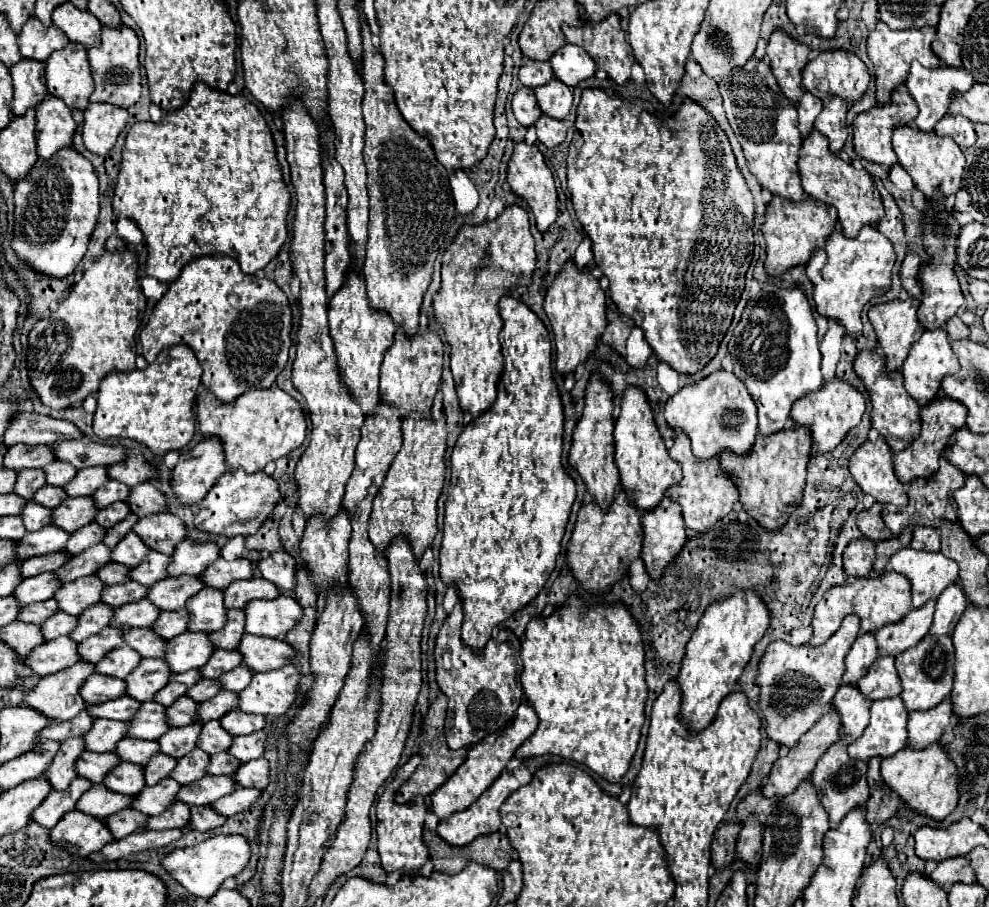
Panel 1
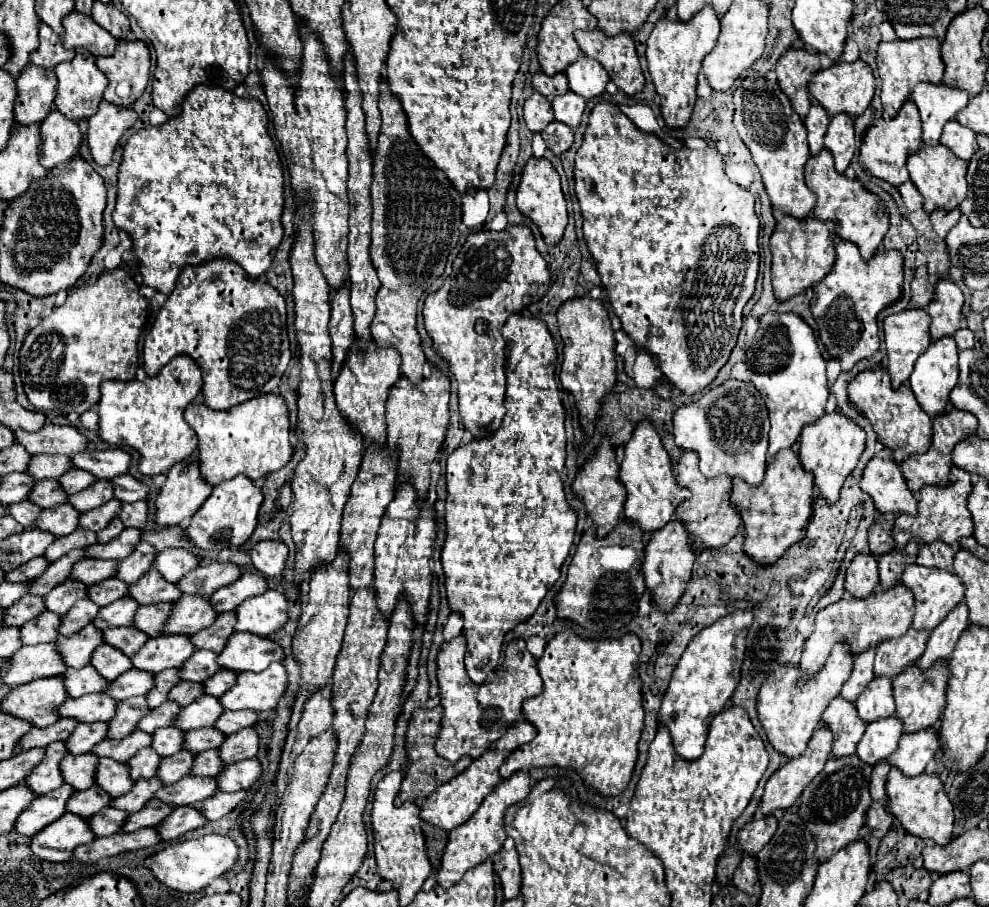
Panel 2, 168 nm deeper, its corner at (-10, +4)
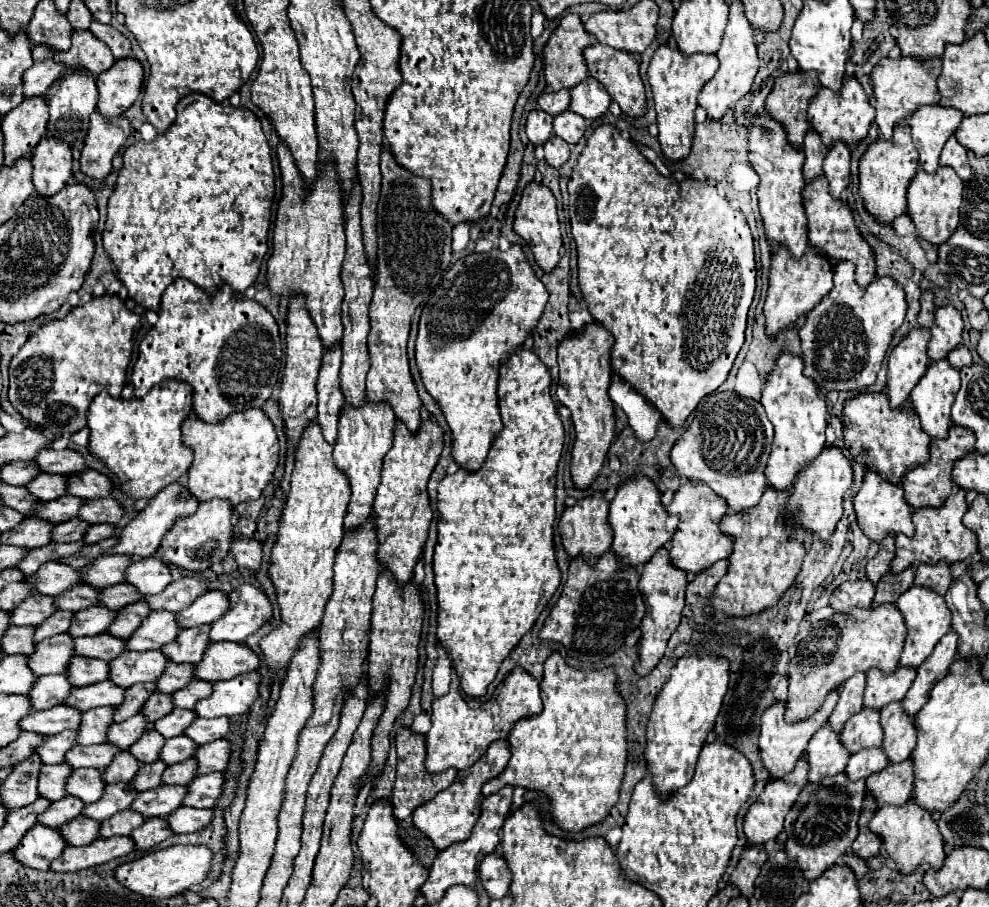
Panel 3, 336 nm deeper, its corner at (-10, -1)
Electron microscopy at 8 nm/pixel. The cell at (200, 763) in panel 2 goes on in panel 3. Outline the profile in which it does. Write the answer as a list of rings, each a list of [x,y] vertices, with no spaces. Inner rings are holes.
[[[189,758],[185,762],[167,766],[165,776],[163,776],[163,782],[165,784],[181,784],[181,786],[187,786],[187,784],[193,782],[195,776],[197,776],[197,760]]]

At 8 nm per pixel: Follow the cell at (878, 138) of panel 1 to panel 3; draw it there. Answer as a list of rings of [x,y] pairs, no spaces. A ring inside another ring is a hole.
[[[895,126],[891,140],[875,140],[859,160],[859,194],[865,208],[879,220],[891,222],[895,216],[907,210],[907,186],[919,170],[919,152],[911,142],[909,126]]]

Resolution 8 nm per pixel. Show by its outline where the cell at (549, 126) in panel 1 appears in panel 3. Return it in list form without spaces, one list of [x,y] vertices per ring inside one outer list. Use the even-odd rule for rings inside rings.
[[[555,134],[543,144],[543,148],[545,148],[547,164],[551,164],[555,168],[559,168],[561,164],[565,164],[569,160],[569,154],[571,154],[569,144],[565,140],[561,140],[559,136],[555,136]]]

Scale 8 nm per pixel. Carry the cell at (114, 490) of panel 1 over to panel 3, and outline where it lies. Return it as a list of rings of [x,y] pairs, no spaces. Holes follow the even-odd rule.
[[[63,496],[61,500],[43,502],[43,506],[35,512],[35,516],[41,516],[45,520],[53,520],[53,524],[59,524],[63,520],[75,518],[83,504],[85,504],[85,500],[81,500],[77,496]]]

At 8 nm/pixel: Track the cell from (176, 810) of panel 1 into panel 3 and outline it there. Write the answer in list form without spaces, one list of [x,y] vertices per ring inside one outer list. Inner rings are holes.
[[[135,810],[129,812],[121,812],[117,816],[113,816],[113,820],[103,822],[101,828],[101,836],[129,836],[135,828],[139,828],[147,818]]]

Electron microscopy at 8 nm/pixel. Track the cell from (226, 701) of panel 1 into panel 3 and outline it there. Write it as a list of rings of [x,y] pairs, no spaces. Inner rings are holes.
[[[175,708],[169,716],[157,720],[153,724],[153,728],[163,734],[165,738],[173,738],[173,736],[181,736],[185,732],[185,728],[189,728],[189,724],[193,724],[197,718],[195,710],[185,710],[185,708]]]

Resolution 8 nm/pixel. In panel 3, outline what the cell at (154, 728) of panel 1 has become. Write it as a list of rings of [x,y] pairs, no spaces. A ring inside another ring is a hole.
[[[105,706],[105,708],[93,708],[89,712],[83,712],[83,720],[81,720],[81,728],[79,728],[81,740],[77,740],[77,744],[81,744],[81,746],[103,744],[107,740],[107,730],[113,724],[113,714],[115,714],[115,708],[109,708],[109,706]]]

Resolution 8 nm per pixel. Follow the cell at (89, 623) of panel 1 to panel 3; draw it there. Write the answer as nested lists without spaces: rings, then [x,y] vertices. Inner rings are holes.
[[[57,610],[49,620],[45,620],[45,624],[37,626],[37,632],[35,632],[35,640],[41,642],[49,636],[55,636],[55,634],[63,634],[69,630],[73,622],[73,612],[69,610]]]

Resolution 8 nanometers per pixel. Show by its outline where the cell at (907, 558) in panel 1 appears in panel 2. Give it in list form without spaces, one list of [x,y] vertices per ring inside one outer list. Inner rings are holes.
[[[909,565],[901,577],[901,583],[911,589],[913,599],[915,599],[915,617],[913,617],[913,629],[921,631],[933,631],[947,615],[949,611],[953,611],[953,607],[957,603],[961,603],[963,599],[963,585],[959,581],[957,575],[949,573],[949,571],[941,571],[941,569],[933,569],[933,567],[923,567],[923,565]]]

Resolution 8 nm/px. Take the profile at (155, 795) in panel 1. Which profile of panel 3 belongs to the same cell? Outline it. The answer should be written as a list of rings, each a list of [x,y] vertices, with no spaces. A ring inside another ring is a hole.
[[[121,782],[119,784],[107,784],[105,796],[101,796],[101,800],[97,800],[93,804],[87,804],[83,814],[93,818],[93,820],[101,820],[101,822],[109,820],[117,812],[131,808],[137,794],[139,792],[129,784],[121,784]]]

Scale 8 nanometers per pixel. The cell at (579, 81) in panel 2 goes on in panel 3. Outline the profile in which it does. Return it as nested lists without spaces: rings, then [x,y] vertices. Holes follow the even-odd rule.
[[[591,76],[585,78],[583,82],[579,82],[573,90],[571,90],[571,104],[569,110],[581,114],[587,120],[595,120],[599,116],[603,116],[607,112],[611,104],[611,96],[605,90],[605,86],[597,80],[593,80]]]

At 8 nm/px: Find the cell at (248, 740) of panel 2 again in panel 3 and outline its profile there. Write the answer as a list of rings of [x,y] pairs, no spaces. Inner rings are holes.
[[[221,738],[209,744],[199,746],[195,758],[199,760],[199,774],[211,774],[225,770],[229,766],[229,756],[231,756],[231,742]]]

